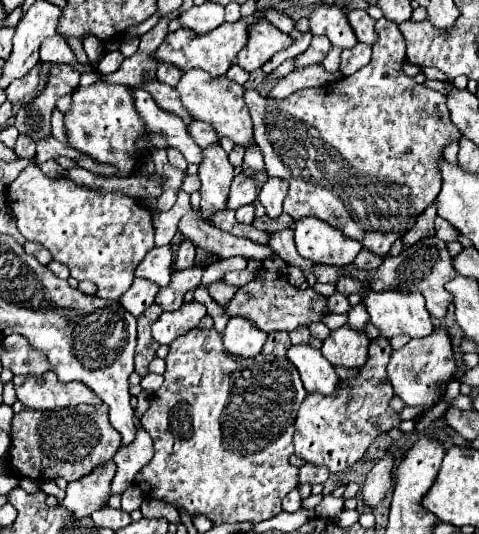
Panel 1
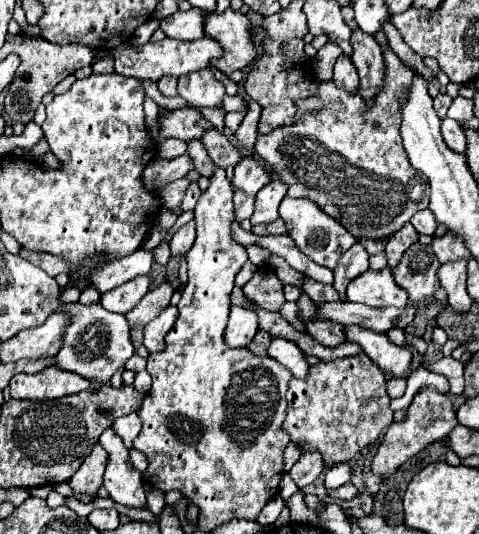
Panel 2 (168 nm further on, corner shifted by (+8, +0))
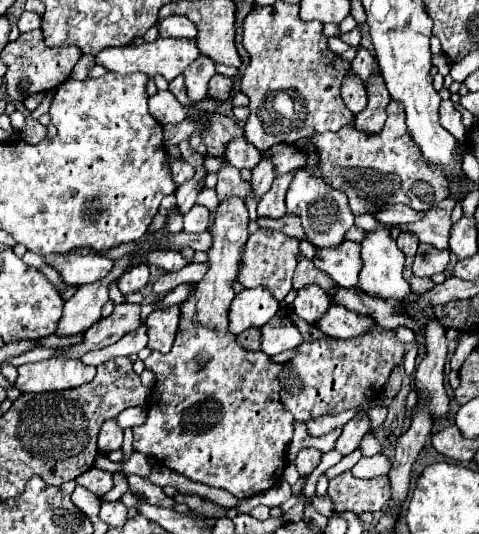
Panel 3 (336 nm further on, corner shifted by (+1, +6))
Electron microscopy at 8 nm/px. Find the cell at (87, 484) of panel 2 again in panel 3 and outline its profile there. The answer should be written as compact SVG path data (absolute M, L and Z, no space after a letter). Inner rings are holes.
M115 419L105 421L99 433L99 453L107 453L107 451L119 451L123 445L123 431L117 427Z

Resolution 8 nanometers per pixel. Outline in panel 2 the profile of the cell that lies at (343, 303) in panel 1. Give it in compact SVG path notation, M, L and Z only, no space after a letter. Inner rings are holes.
M354 243L336 263L332 285L340 293L342 301L344 301L344 293L346 293L348 283L352 279L356 279L360 273L364 273L364 269L368 269L368 259L370 259L370 255L366 253L366 249L360 243Z

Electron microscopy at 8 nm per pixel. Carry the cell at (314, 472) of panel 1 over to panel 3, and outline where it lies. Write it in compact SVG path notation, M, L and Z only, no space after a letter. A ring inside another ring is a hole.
M301 449L299 453L297 453L297 459L295 459L295 465L297 465L297 471L299 471L299 475L305 479L305 477L309 477L315 469L317 469L317 465L319 465L319 461L321 461L321 451L319 449Z

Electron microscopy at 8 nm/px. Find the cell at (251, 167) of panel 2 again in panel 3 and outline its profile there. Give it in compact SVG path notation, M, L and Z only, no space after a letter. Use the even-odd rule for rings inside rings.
M279 143L267 151L261 151L261 159L271 159L271 163L275 163L275 175L285 175L305 165L305 155L287 143Z

